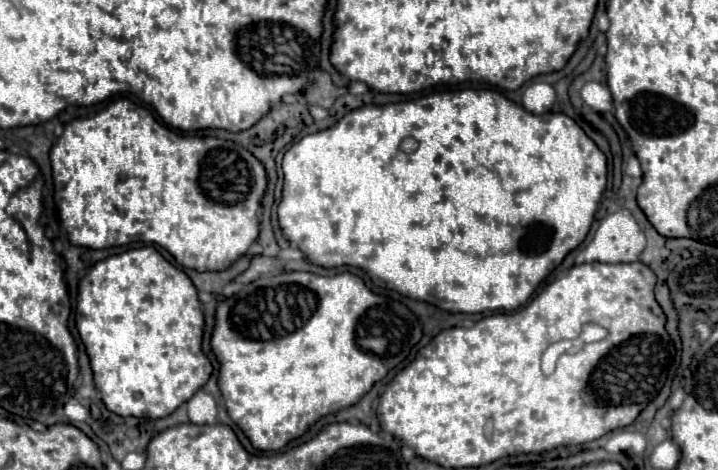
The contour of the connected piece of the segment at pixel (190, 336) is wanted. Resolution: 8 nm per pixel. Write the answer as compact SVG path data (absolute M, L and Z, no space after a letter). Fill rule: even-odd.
M140 247L140 249L130 249L118 255L110 255L102 261L98 261L78 283L78 301L76 301L76 329L80 333L82 343L86 345L86 353L90 357L90 367L92 367L92 375L94 375L94 385L102 395L104 405L112 411L118 413L122 417L134 415L134 417L148 417L148 419L156 419L156 417L166 417L170 415L178 405L182 405L184 401L188 401L210 377L212 373L212 365L208 361L208 357L202 353L202 329L204 329L204 317L202 317L202 309L200 309L200 301L198 301L198 293L196 287L192 285L192 281L188 279L188 275L180 269L176 269L172 263L168 263L154 247Z

